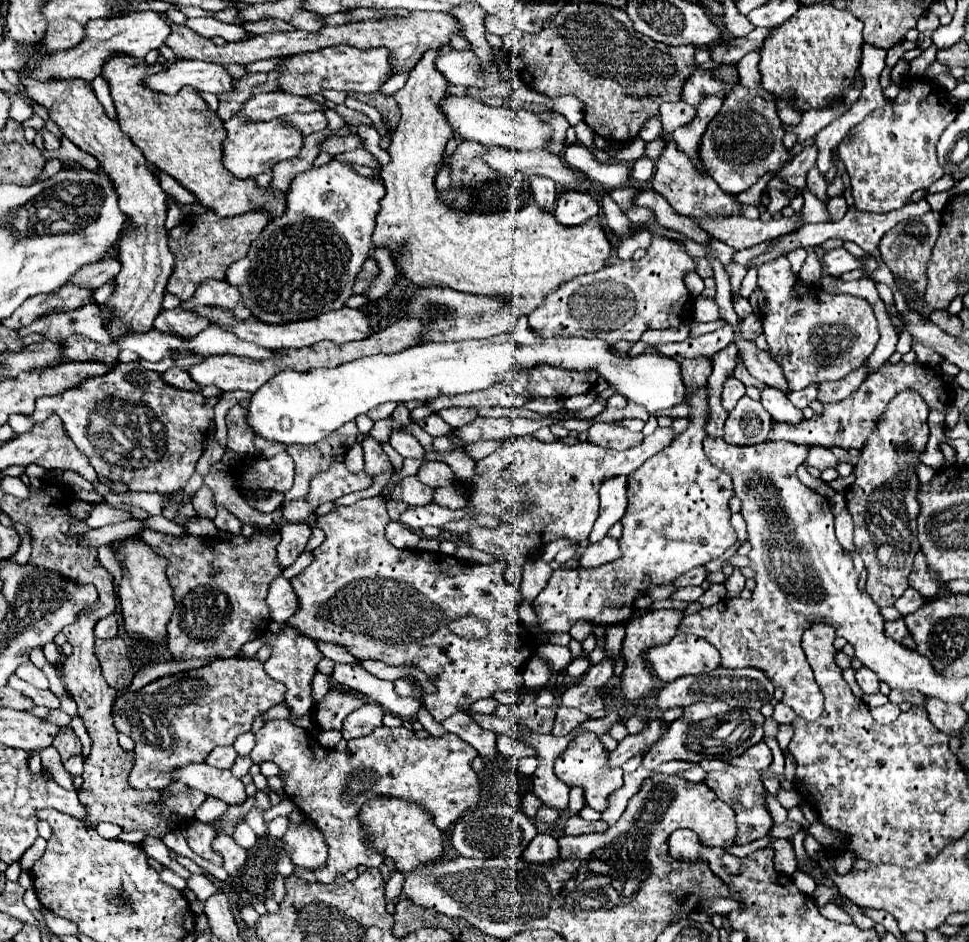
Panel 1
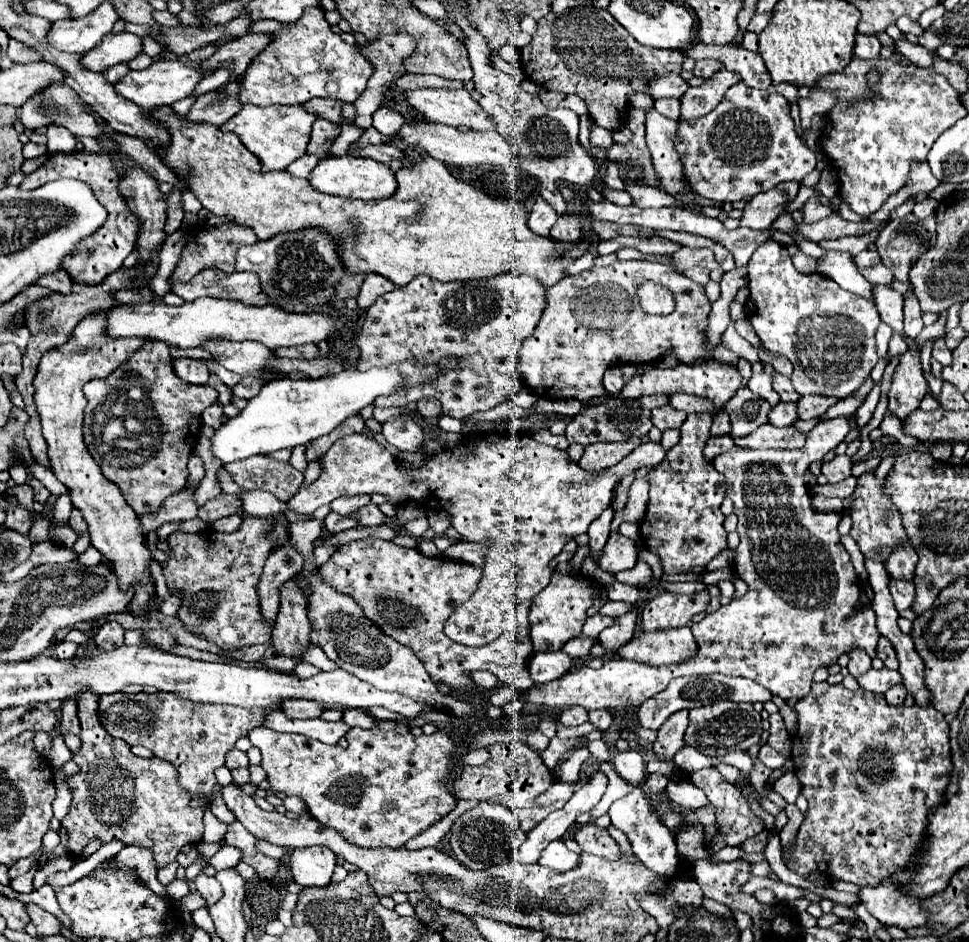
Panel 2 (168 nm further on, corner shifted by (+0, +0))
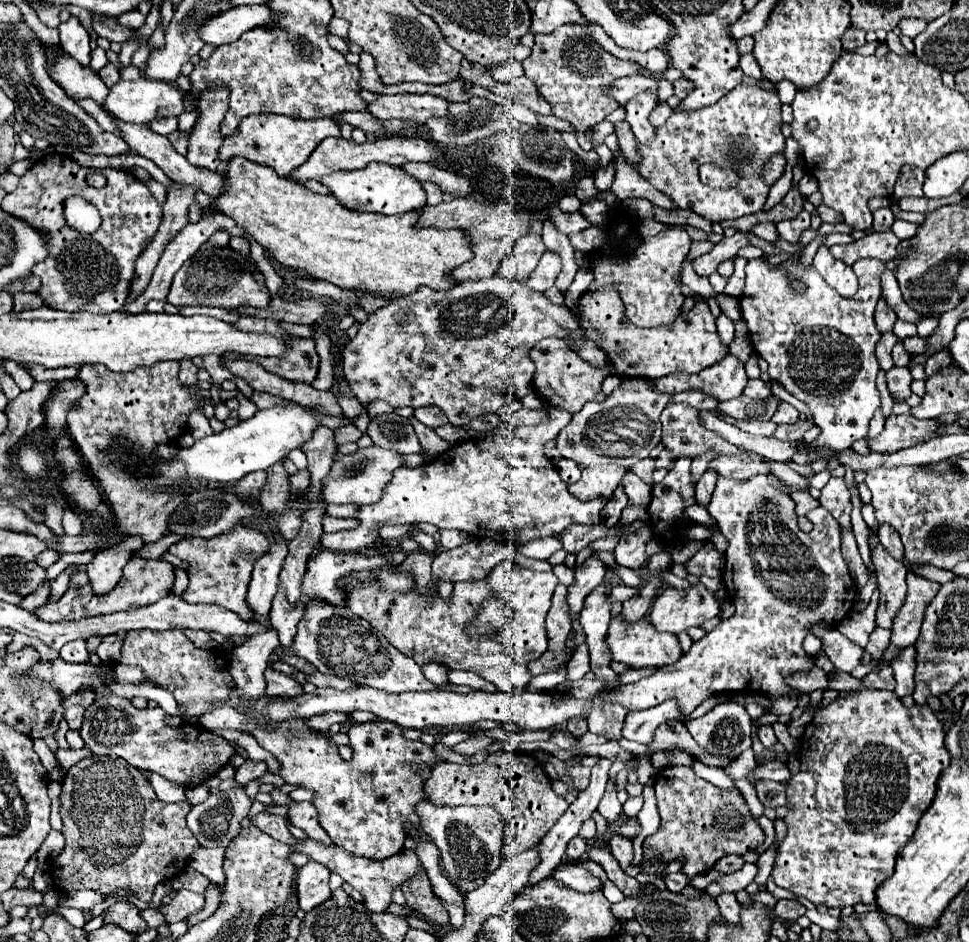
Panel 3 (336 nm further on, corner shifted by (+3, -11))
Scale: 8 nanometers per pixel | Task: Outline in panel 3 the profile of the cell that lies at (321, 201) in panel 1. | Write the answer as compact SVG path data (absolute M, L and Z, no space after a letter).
M370 164L362 170L350 170L350 172L334 172L328 174L326 180L322 180L324 186L330 188L332 196L338 198L338 202L352 210L362 212L382 212L382 214L402 214L410 210L420 210L426 206L426 192L422 188L422 182L414 176L406 174L400 166L390 164Z

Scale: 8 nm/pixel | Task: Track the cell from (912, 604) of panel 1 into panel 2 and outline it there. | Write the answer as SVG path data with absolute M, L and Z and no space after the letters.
M891 579L889 581L891 587L891 595L897 611L905 611L913 605L915 601L915 586L912 581L904 579Z

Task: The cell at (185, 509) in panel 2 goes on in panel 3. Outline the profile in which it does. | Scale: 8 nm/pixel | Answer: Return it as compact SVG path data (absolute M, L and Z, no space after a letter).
M128 536L126 546L110 546L106 550L100 550L86 568L92 592L100 596L114 590L114 586L122 578L122 568L132 558L132 554L140 548L142 548L142 540L136 536Z

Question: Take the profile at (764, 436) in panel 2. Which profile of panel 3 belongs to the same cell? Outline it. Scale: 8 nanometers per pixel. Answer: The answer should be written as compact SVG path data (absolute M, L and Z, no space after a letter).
M744 452L740 456L716 456L708 464L708 470L714 470L718 476L730 476L736 482L746 482L756 474L764 474L766 462L758 454Z

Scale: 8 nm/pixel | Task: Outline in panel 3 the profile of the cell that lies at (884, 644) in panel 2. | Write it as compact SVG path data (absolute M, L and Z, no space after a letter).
M886 666L886 670L878 670L878 672L870 672L862 684L866 688L878 688L878 690L894 690L896 682L894 682L894 674L892 674L892 668Z

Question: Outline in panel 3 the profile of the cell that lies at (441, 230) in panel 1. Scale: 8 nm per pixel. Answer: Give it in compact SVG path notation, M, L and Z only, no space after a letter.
M232 158L224 168L226 192L216 200L222 214L234 218L234 222L244 228L258 244L262 244L262 248L266 248L282 266L302 270L318 280L328 280L344 290L362 288L386 298L412 294L420 286L446 290L456 284L448 280L448 272L472 258L470 244L466 242L466 234L462 230L416 228L414 224L418 222L418 212L384 216L350 210L332 196L314 194L304 186L298 186L298 182L292 178L282 178L274 170L244 158Z

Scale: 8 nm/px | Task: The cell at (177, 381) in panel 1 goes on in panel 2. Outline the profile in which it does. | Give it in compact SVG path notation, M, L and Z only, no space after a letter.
M175 359L173 361L173 369L175 369L175 375L179 379L183 379L185 383L207 385L209 371L207 371L207 367L201 361L195 361L195 359Z

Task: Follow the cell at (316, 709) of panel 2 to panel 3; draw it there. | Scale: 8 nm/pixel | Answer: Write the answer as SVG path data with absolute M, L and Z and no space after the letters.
M326 712L326 714L318 714L318 716L312 716L308 718L308 726L312 726L314 730L318 732L328 732L328 728L338 722L338 724L344 724L348 722L350 716L348 714L340 714L340 712Z

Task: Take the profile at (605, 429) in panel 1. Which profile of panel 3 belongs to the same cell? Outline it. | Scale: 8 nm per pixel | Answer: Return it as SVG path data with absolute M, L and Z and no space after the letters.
M602 464L602 466L590 466L582 470L582 478L576 484L570 484L570 492L578 500L594 500L594 498L612 498L624 468L616 464Z

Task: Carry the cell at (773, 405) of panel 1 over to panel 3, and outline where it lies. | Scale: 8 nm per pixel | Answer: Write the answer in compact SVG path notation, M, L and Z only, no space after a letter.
M760 378L758 380L748 380L748 384L746 384L746 388L744 388L742 394L748 396L748 398L762 398L762 400L766 400L766 398L772 396L770 388Z

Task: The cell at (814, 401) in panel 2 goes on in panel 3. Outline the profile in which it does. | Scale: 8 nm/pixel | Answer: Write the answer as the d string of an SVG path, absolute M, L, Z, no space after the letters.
M798 420L796 424L780 424L776 430L774 430L774 438L778 440L790 440L790 442L796 442L802 438L802 434L806 430L810 430L812 424L808 420Z

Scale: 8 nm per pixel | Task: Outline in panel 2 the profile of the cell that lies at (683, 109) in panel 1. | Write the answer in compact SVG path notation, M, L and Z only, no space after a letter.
M659 99L659 107L661 107L661 115L669 117L669 119L679 119L679 99Z

